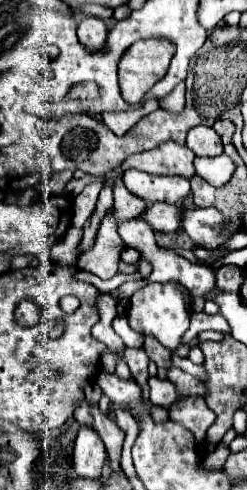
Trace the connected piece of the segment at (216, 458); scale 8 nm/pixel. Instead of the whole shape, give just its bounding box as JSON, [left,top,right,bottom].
[206,443,230,469]

